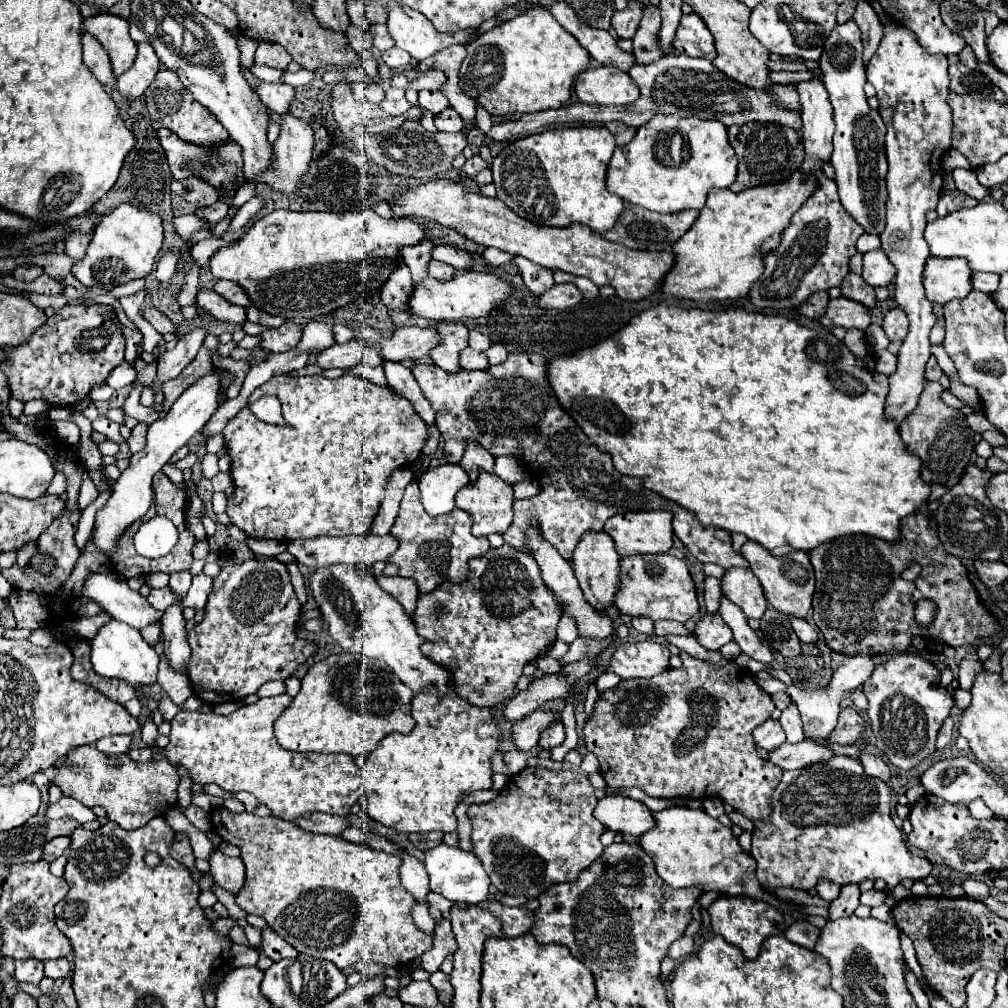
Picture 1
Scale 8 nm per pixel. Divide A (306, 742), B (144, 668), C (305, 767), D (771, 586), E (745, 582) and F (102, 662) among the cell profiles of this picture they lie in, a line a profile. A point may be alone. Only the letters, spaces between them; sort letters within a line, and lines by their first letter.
A
B F
C
D
E

